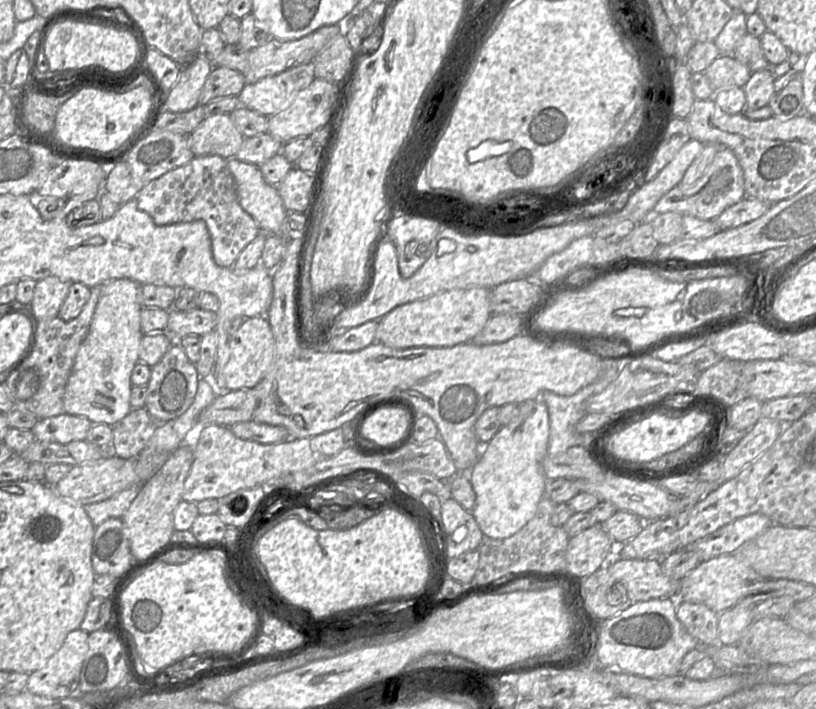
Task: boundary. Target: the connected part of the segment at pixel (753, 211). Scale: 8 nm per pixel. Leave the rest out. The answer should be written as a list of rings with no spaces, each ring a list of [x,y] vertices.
[[[746,196],[725,209],[715,219],[715,222],[720,230],[736,228],[761,217],[769,209],[770,205],[759,199]]]

